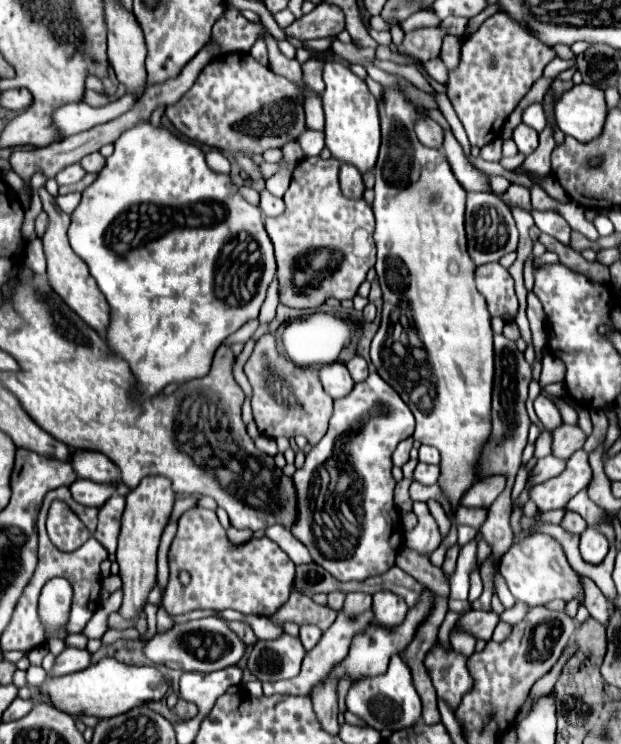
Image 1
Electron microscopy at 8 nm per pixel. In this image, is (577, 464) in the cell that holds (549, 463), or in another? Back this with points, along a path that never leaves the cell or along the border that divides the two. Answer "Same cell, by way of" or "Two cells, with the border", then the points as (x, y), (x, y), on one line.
Two cells, with the border (529, 493), (534, 486), (563, 472), (567, 461)

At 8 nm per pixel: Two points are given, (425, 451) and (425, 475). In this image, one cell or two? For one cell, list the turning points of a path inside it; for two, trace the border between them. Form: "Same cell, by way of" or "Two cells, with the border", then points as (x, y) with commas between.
Two cells, with the border (419, 461), (431, 465), (440, 465)

